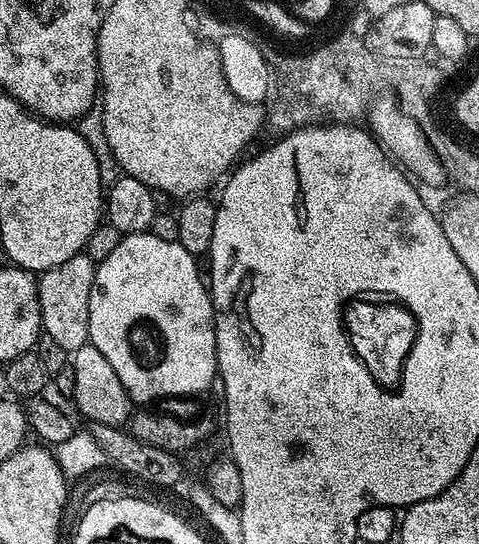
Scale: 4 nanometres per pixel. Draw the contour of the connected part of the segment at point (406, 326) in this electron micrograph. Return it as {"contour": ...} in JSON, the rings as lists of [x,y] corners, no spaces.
{"contour":[[[362,287],[361,293],[355,295],[352,300],[352,307],[358,310],[358,320],[355,321],[354,327],[352,323],[352,331],[349,326],[342,330],[342,339],[346,339],[346,347],[354,347],[354,363],[358,363],[358,367],[362,367],[362,371],[366,371],[366,375],[370,375],[370,371],[402,371],[402,363],[406,363],[406,375],[410,375],[410,359],[414,359],[414,351],[418,351],[418,343],[422,343],[422,315],[418,315],[418,311],[414,311],[414,307],[410,307],[410,303],[401,303],[390,301],[387,307],[374,307],[374,299],[376,292],[370,287]]]}

